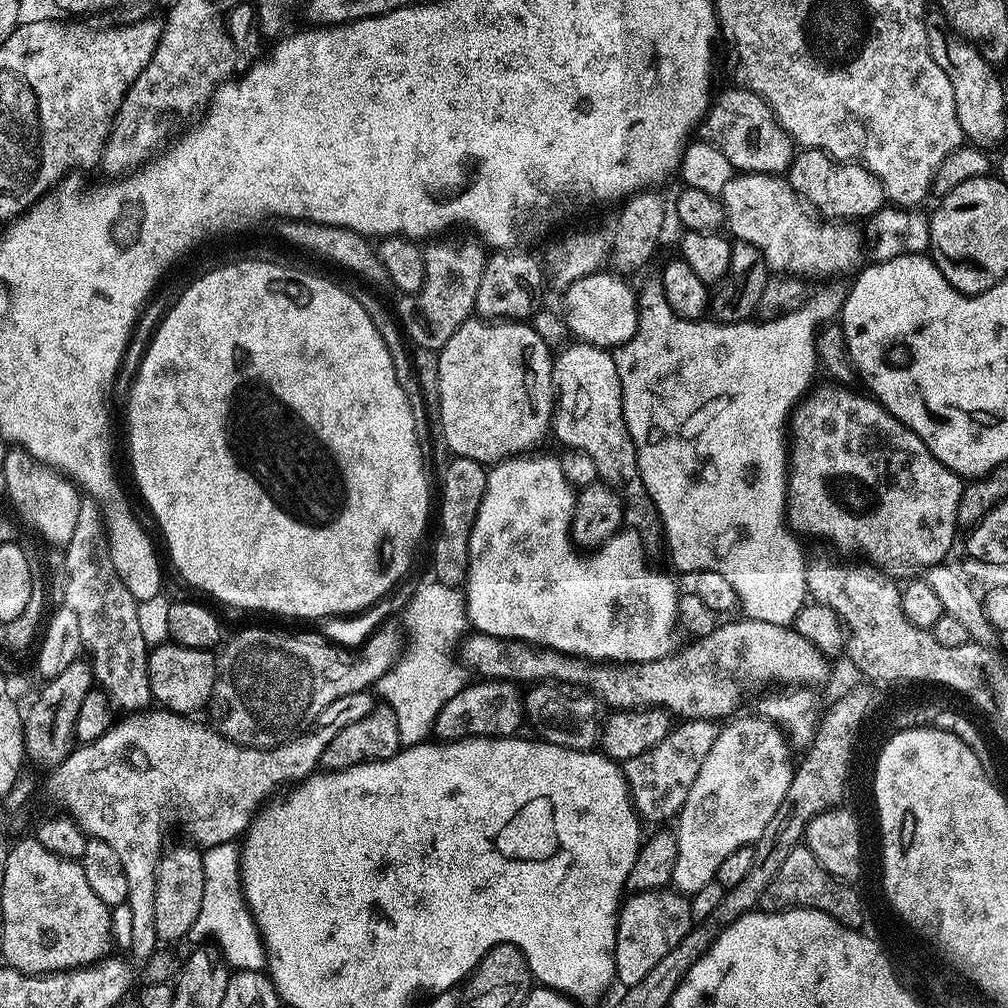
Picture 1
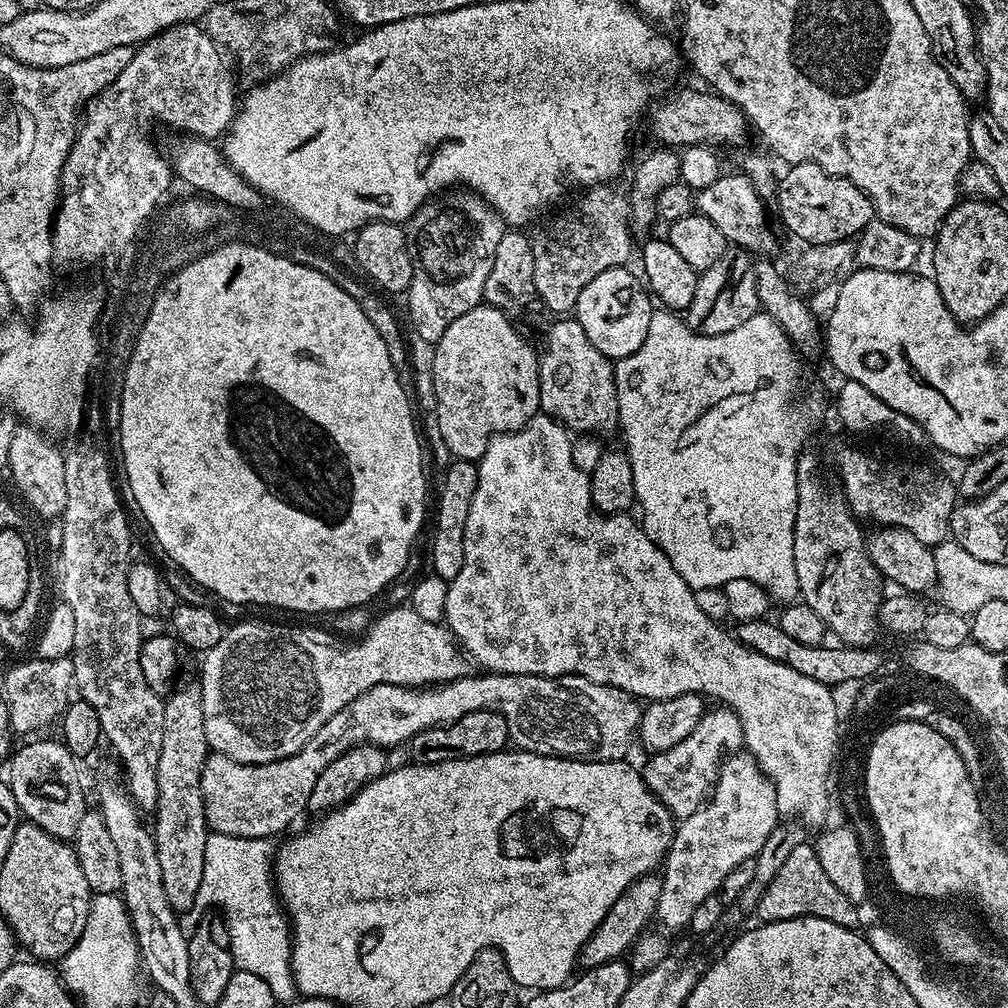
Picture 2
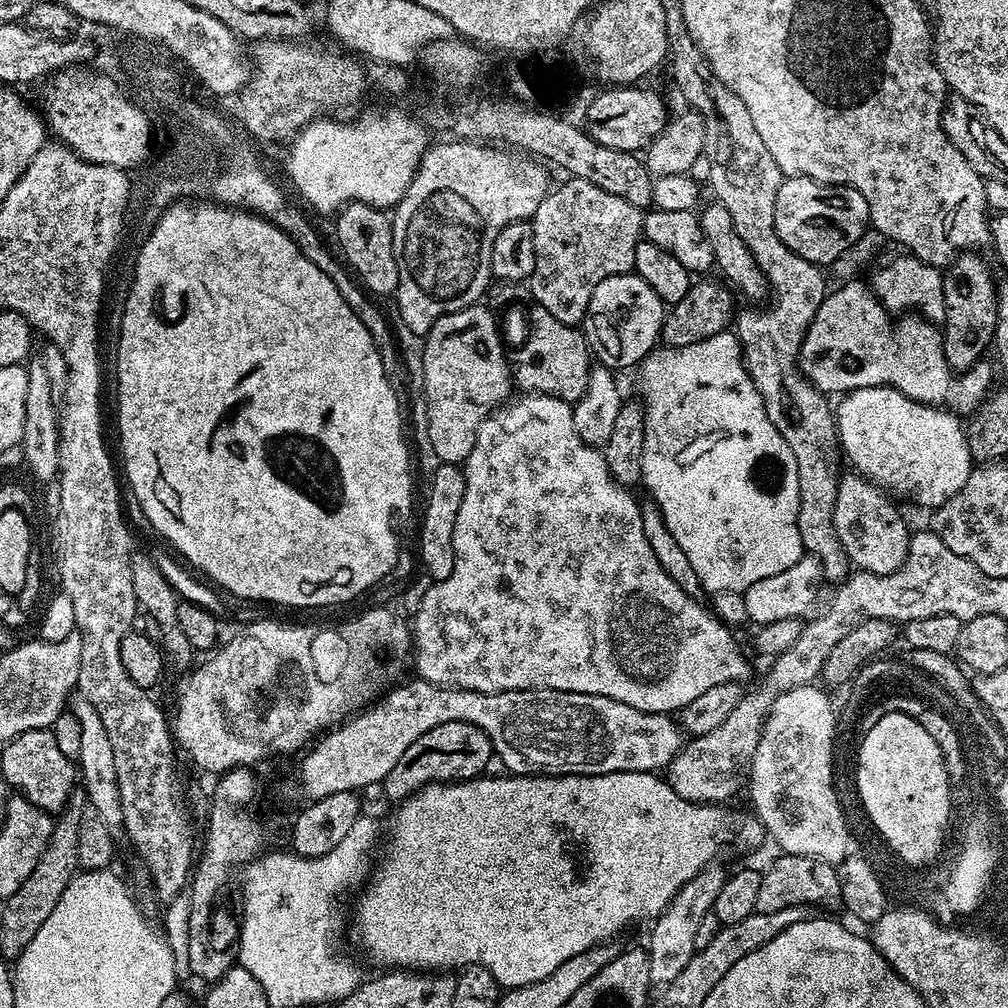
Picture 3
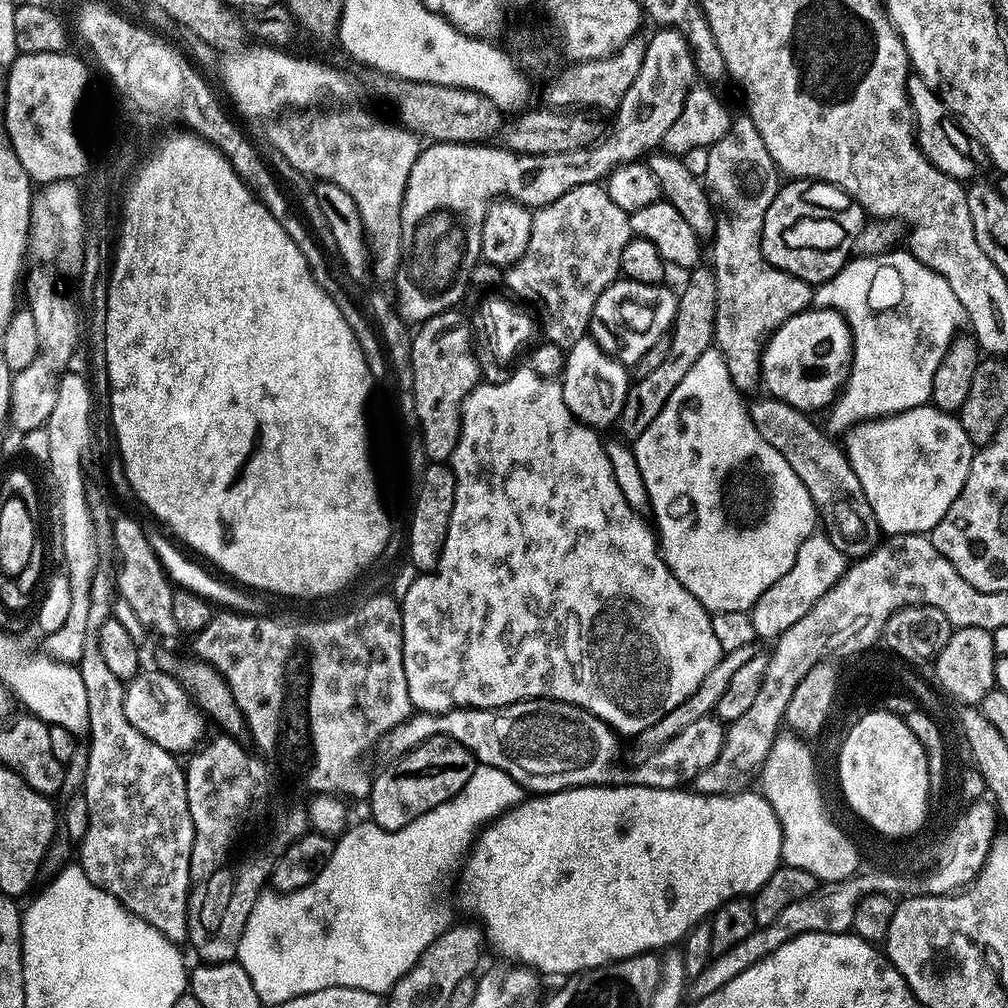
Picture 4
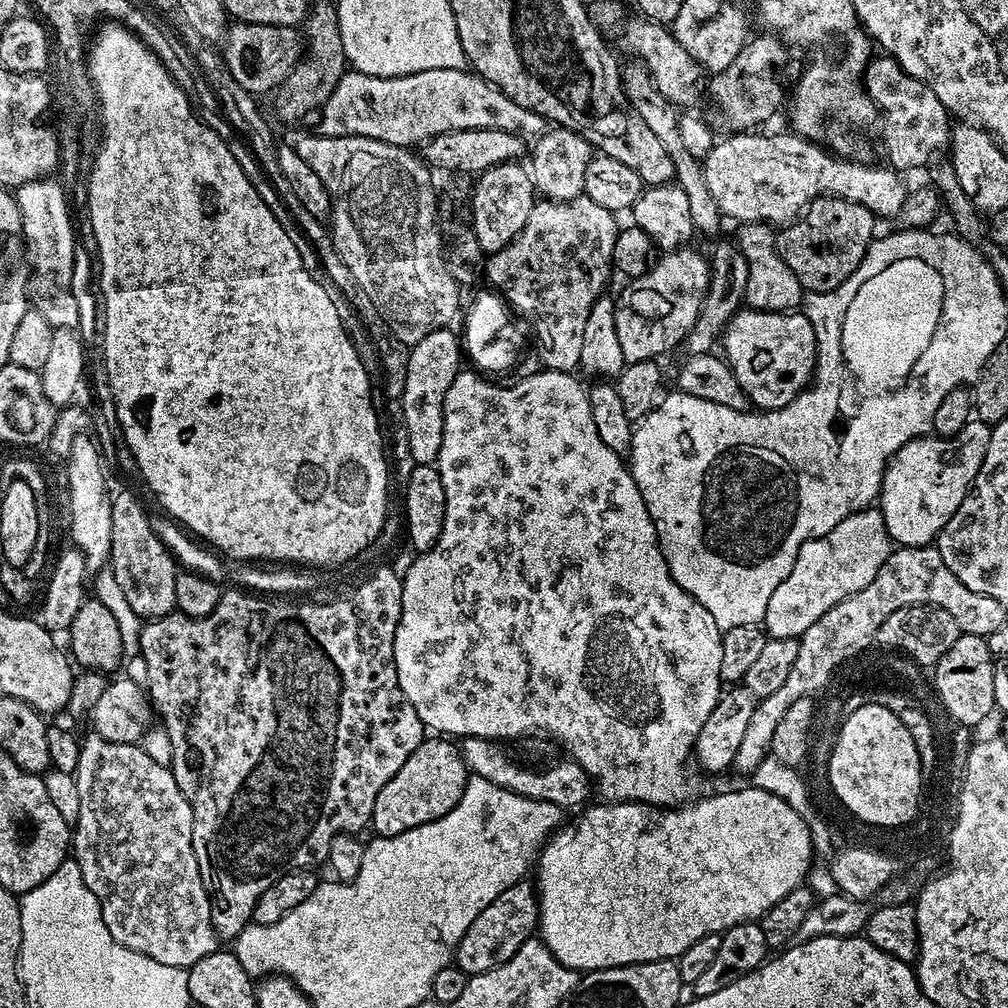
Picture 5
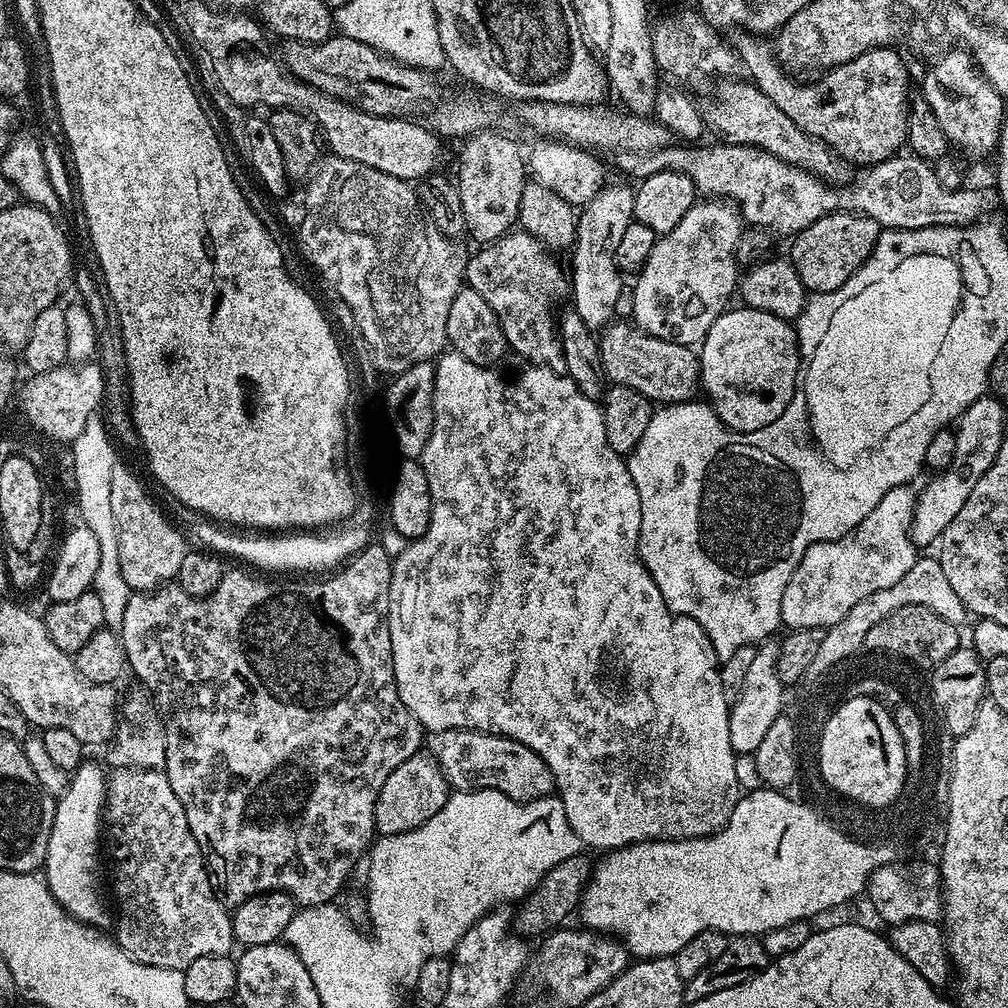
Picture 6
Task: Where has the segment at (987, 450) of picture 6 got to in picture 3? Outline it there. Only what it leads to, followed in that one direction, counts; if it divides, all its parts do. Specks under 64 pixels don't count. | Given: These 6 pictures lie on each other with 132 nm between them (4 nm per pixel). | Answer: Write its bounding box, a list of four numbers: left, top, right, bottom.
[834,387,974,510]

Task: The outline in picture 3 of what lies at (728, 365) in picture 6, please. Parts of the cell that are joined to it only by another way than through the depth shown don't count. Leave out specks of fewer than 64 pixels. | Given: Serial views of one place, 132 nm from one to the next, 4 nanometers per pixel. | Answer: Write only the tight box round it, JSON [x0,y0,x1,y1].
[798,282,993,413]

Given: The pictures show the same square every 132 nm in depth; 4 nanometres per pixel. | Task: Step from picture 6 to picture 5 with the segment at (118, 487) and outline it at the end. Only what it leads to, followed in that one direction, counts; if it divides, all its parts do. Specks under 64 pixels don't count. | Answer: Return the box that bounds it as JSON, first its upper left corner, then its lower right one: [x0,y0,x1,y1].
[110,492,178,621]

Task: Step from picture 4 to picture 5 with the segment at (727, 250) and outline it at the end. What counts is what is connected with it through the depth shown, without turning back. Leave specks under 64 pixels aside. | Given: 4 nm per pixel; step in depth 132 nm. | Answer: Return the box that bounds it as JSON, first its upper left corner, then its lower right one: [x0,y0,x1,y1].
[734,224,806,312]

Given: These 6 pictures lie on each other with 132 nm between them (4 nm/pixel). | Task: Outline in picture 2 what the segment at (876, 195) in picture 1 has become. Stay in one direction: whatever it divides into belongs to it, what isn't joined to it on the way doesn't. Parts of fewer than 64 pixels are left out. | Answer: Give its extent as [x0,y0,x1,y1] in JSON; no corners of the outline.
[774,163,874,244]

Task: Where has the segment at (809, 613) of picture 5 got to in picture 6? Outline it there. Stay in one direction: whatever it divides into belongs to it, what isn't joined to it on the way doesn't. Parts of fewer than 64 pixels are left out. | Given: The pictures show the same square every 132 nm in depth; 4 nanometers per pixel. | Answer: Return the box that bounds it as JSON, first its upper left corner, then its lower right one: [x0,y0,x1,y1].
[780,484,918,630]

